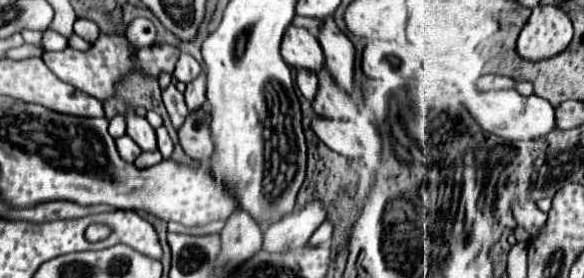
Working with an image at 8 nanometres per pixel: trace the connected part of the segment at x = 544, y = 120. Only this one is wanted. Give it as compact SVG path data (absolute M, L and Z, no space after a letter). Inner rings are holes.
M516 89L506 91L486 91L486 93L472 93L464 99L464 105L470 109L476 121L480 121L482 129L488 129L488 133L494 133L498 137L518 141L518 139L540 139L546 137L556 129L556 111L554 107L538 97L530 95L524 97Z

